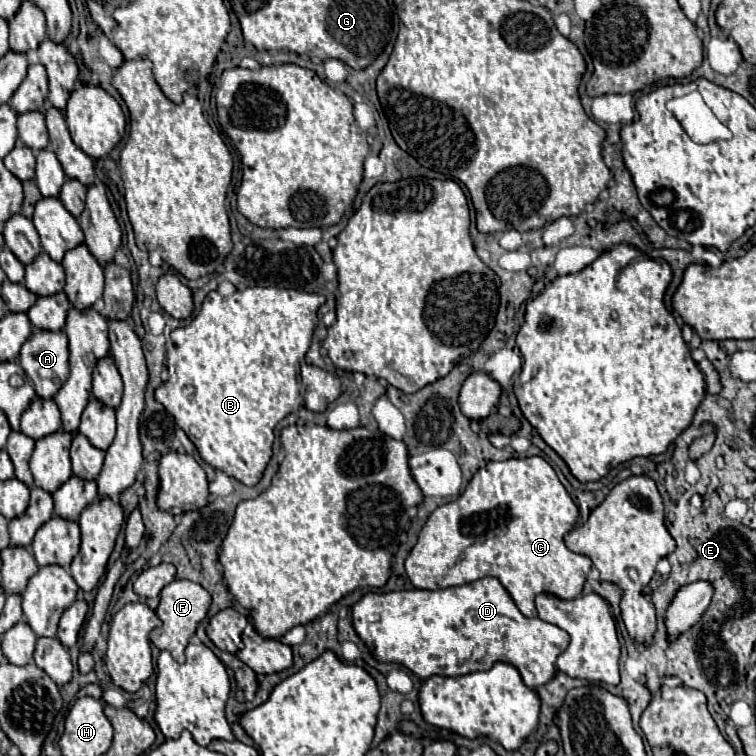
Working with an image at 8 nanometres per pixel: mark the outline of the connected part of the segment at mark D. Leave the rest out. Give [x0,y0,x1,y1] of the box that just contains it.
[352,576,570,688]

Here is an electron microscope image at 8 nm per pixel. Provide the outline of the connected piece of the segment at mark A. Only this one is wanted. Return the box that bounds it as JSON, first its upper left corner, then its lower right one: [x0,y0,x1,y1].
[20,330,68,398]

